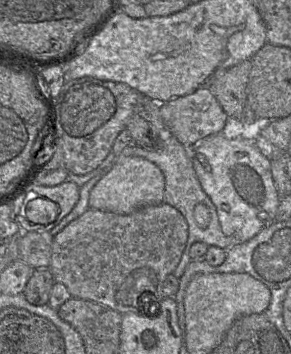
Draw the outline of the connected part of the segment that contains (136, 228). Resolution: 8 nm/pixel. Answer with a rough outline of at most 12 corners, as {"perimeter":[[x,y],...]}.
{"perimeter":[[89,208],[53,237],[73,298],[156,316],[185,217]]}

